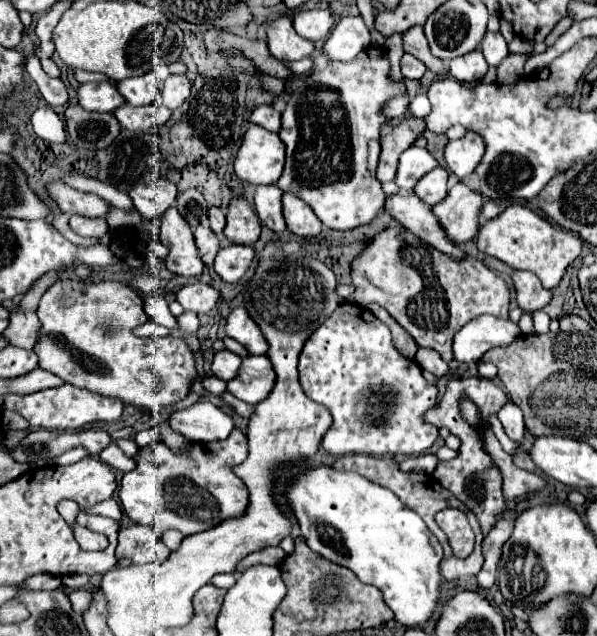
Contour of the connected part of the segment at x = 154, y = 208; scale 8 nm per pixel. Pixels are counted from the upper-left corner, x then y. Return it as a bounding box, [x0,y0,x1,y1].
[128,179,178,219]

